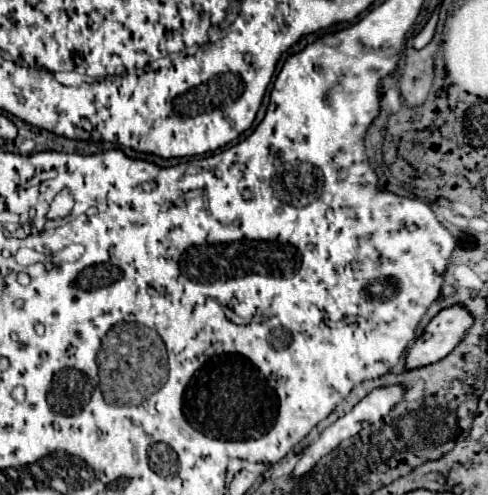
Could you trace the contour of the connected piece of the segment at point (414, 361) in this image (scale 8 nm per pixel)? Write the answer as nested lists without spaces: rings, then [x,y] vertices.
[[[460,303],[438,311],[438,315],[426,325],[424,333],[410,347],[406,367],[422,367],[444,359],[464,339],[472,323],[472,313]]]

